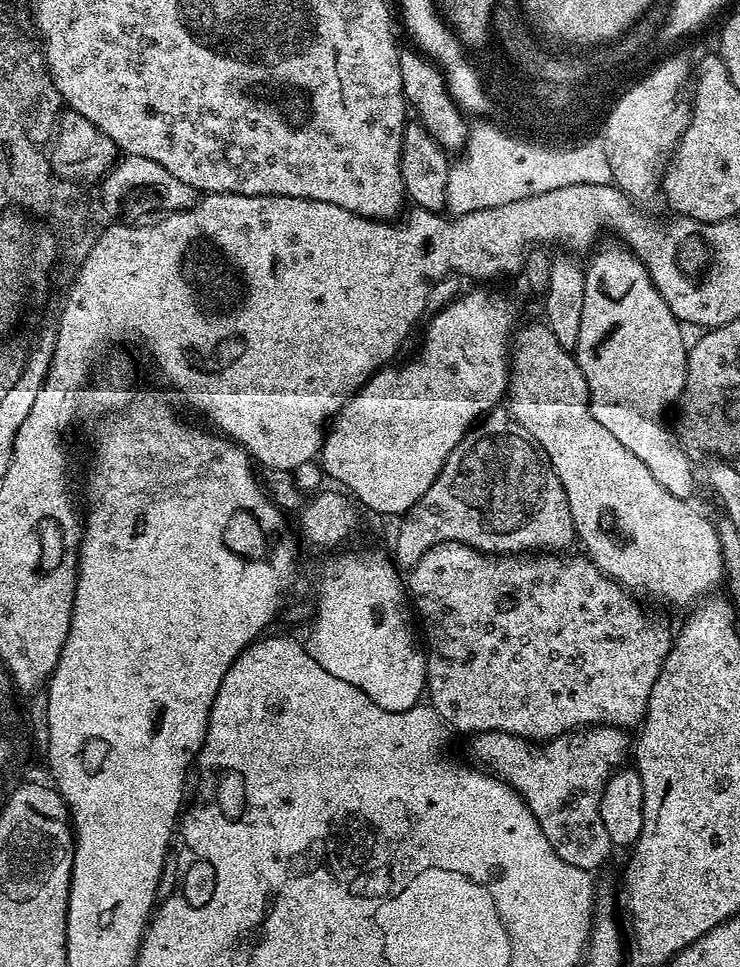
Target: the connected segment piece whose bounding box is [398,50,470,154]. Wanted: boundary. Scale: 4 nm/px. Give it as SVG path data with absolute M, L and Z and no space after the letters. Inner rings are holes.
M404 50L398 58L398 70L402 74L407 107L416 111L415 119L440 143L441 148L452 154L459 153L468 139L470 124L465 113L452 101L439 66L434 61L427 60L420 52Z

